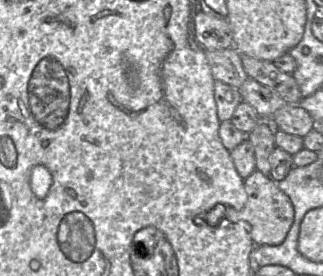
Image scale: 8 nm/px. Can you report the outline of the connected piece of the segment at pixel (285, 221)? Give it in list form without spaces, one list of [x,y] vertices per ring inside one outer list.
[[[255,170],[244,180],[247,201],[241,210],[241,219],[249,224],[249,233],[255,247],[261,245],[281,244],[290,230],[294,221],[294,208],[290,198],[271,179]]]

